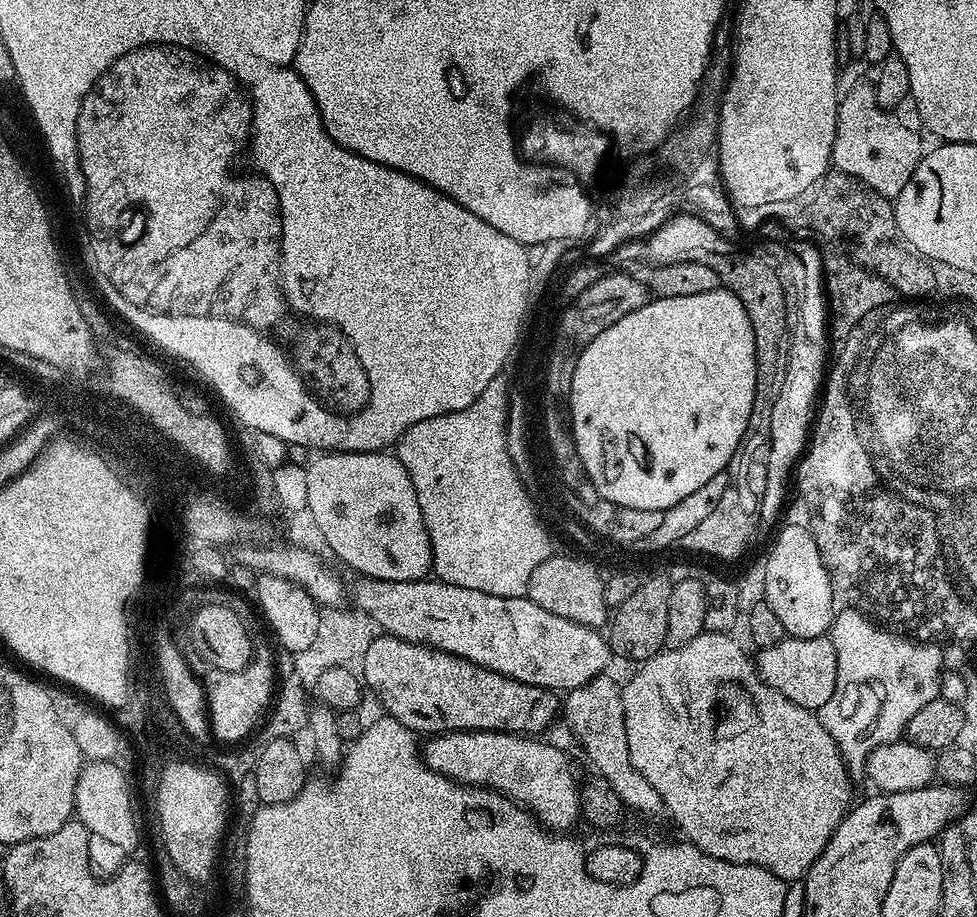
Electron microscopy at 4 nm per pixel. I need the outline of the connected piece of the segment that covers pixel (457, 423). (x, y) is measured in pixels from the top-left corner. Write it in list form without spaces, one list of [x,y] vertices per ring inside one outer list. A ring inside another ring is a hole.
[[[491,388],[484,392],[484,400],[479,400],[474,407],[468,408],[468,416],[444,416],[443,422],[420,424],[420,432],[404,432],[394,445],[394,453],[410,474],[410,479],[417,491],[418,505],[421,506],[422,518],[425,520],[426,530],[429,532],[430,546],[432,547],[432,568],[439,579],[447,584],[466,586],[470,590],[482,590],[482,594],[495,596],[509,596],[517,592],[524,584],[526,570],[532,568],[532,558],[540,556],[540,528],[532,528],[532,514],[524,510],[524,502],[516,502],[516,484],[508,478],[508,456],[500,456],[500,430],[490,428],[490,412],[500,410],[500,392]]]

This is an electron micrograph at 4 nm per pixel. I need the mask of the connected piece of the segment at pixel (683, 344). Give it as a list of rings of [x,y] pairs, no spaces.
[[[723,286],[689,297],[652,298],[640,310],[614,322],[614,326],[602,331],[602,334],[579,349],[572,365],[571,384],[572,440],[576,443],[578,458],[581,459],[588,480],[596,487],[596,492],[620,508],[664,511],[667,507],[682,502],[686,494],[694,494],[698,486],[706,486],[706,482],[710,482],[714,474],[725,471],[742,442],[742,434],[746,434],[746,422],[750,422],[750,410],[754,406],[756,393],[754,330],[742,302]]]

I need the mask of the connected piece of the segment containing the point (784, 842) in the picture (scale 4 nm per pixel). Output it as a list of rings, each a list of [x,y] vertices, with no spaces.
[[[700,632],[694,642],[686,642],[681,648],[668,648],[643,661],[640,668],[628,681],[623,681],[620,689],[622,698],[622,714],[626,718],[626,746],[630,746],[630,762],[658,790],[664,803],[664,812],[672,815],[674,823],[687,843],[702,850],[707,856],[724,860],[727,864],[753,864],[759,868],[770,870],[785,882],[801,880],[814,866],[818,854],[826,850],[826,842],[834,834],[834,830],[848,813],[852,800],[852,780],[848,777],[849,765],[844,762],[840,748],[830,738],[826,726],[822,726],[819,715],[811,708],[798,706],[798,702],[790,702],[790,698],[782,698],[778,690],[766,686],[756,673],[756,665],[751,655],[744,653],[744,648],[735,640],[735,635],[726,632]]]

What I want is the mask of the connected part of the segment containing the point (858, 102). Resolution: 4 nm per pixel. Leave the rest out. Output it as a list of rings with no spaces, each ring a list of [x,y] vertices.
[[[871,83],[856,84],[848,93],[839,97],[836,105],[836,133],[832,147],[831,167],[860,180],[879,196],[895,198],[901,194],[906,182],[914,174],[922,157],[916,149],[916,132],[895,120],[887,108],[880,108],[876,90]]]

